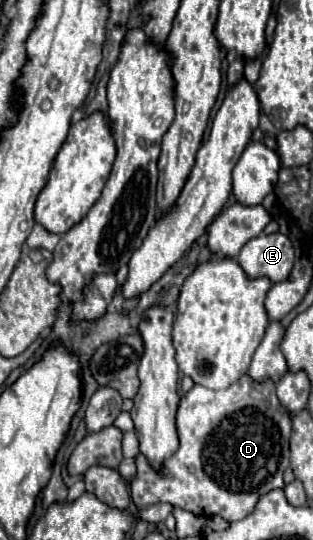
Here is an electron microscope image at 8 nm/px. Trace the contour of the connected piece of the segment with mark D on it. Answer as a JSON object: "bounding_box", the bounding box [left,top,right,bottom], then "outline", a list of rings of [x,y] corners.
{"bounding_box":[131,374,291,522],"outline":[[[243,374],[239,382],[231,384],[225,390],[213,390],[195,384],[179,402],[177,430],[179,430],[179,450],[169,460],[165,460],[161,472],[149,468],[145,456],[141,454],[137,456],[137,476],[131,482],[131,498],[137,510],[143,510],[159,502],[169,502],[175,508],[183,508],[193,514],[201,516],[221,514],[221,518],[235,522],[251,514],[255,502],[263,494],[285,486],[283,472],[289,466],[291,416],[279,402],[273,388],[273,380],[255,382],[251,376]]]}

